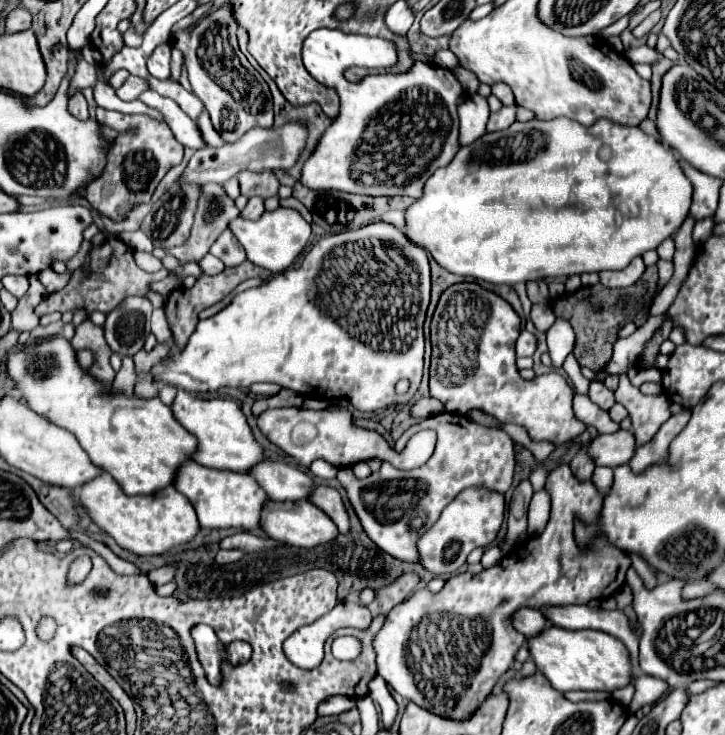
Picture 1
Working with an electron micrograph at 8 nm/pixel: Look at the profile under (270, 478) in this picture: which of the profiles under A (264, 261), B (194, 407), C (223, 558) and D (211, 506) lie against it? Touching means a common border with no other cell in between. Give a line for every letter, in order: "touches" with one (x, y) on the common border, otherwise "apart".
A: apart
B: touches (257, 464)
C: apart
D: touches (260, 486)

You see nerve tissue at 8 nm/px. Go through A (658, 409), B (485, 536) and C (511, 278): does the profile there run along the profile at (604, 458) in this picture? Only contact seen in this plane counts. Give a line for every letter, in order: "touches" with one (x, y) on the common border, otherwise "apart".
A: touches (633, 438)
B: apart
C: apart

